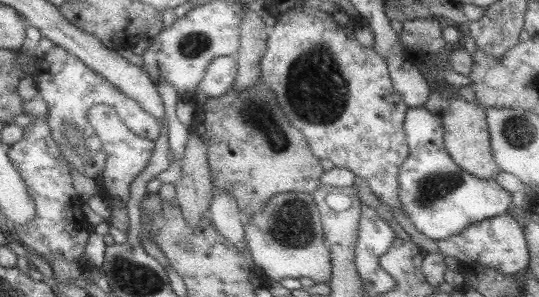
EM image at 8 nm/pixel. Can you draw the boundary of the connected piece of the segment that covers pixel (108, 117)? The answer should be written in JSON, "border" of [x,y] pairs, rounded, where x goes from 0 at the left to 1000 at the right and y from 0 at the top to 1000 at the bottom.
{"border":[[[195,350],[169,357],[161,370],[161,401],[186,468],[191,508],[197,515],[195,569],[182,609],[191,636],[187,657],[199,667],[206,704],[228,700],[239,663],[239,623],[249,596],[258,589],[273,556],[284,508],[286,478],[243,448],[239,431],[217,394],[206,357]]]}

